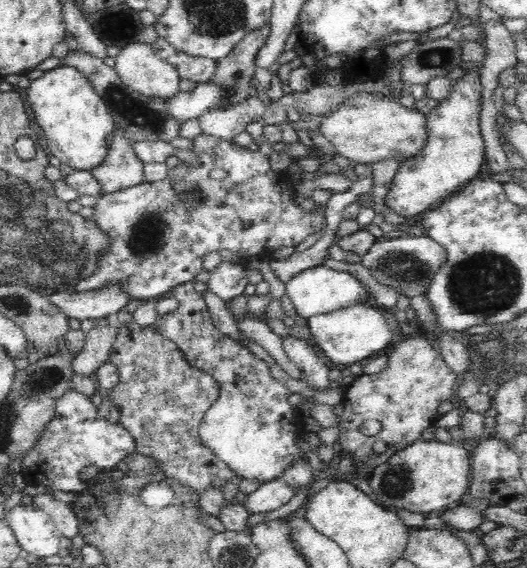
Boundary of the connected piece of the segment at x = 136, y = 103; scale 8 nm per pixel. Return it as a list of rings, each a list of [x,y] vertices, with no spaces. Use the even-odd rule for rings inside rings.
[[[80,50],[69,51],[64,58],[61,58],[61,64],[77,68],[88,78],[94,90],[106,101],[117,129],[124,131],[126,137],[128,137],[128,140],[132,140],[132,143],[145,142],[145,140],[171,142],[179,136],[181,123],[168,117],[165,99],[142,96],[139,92],[131,90],[121,81],[115,68],[103,63],[103,59],[94,58]]]

